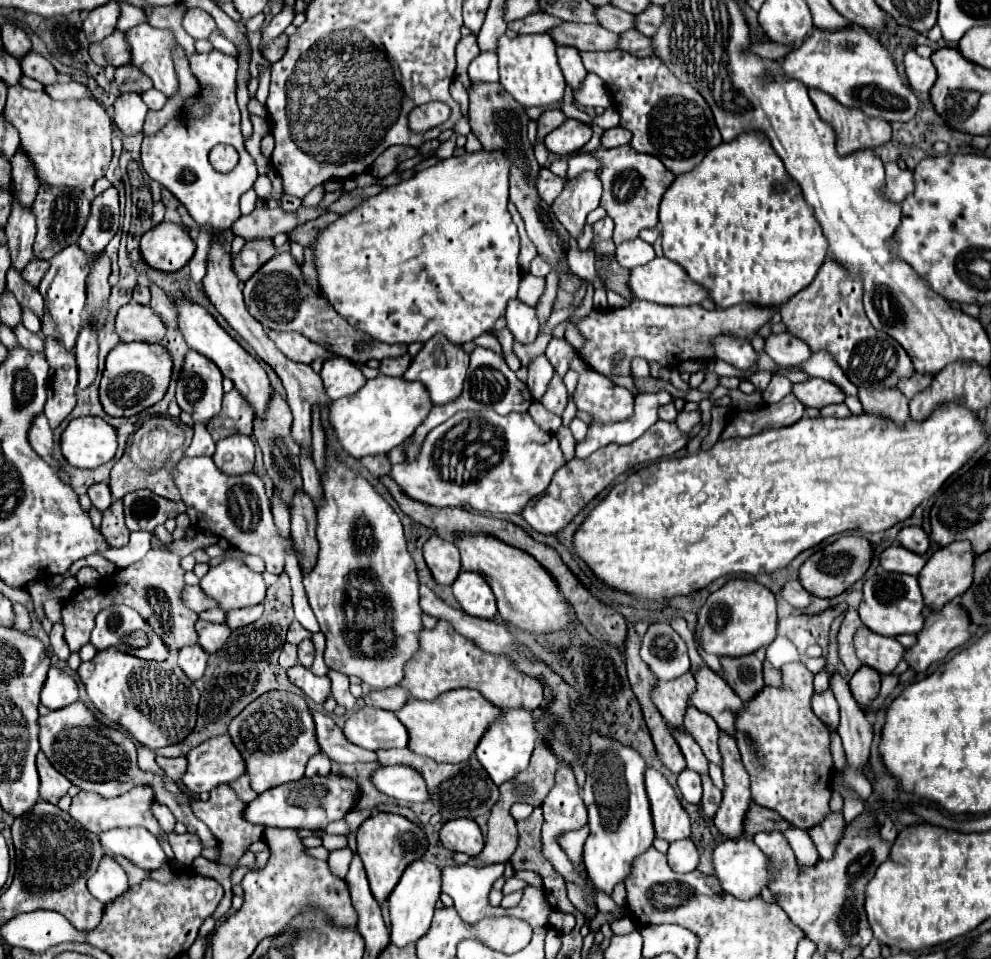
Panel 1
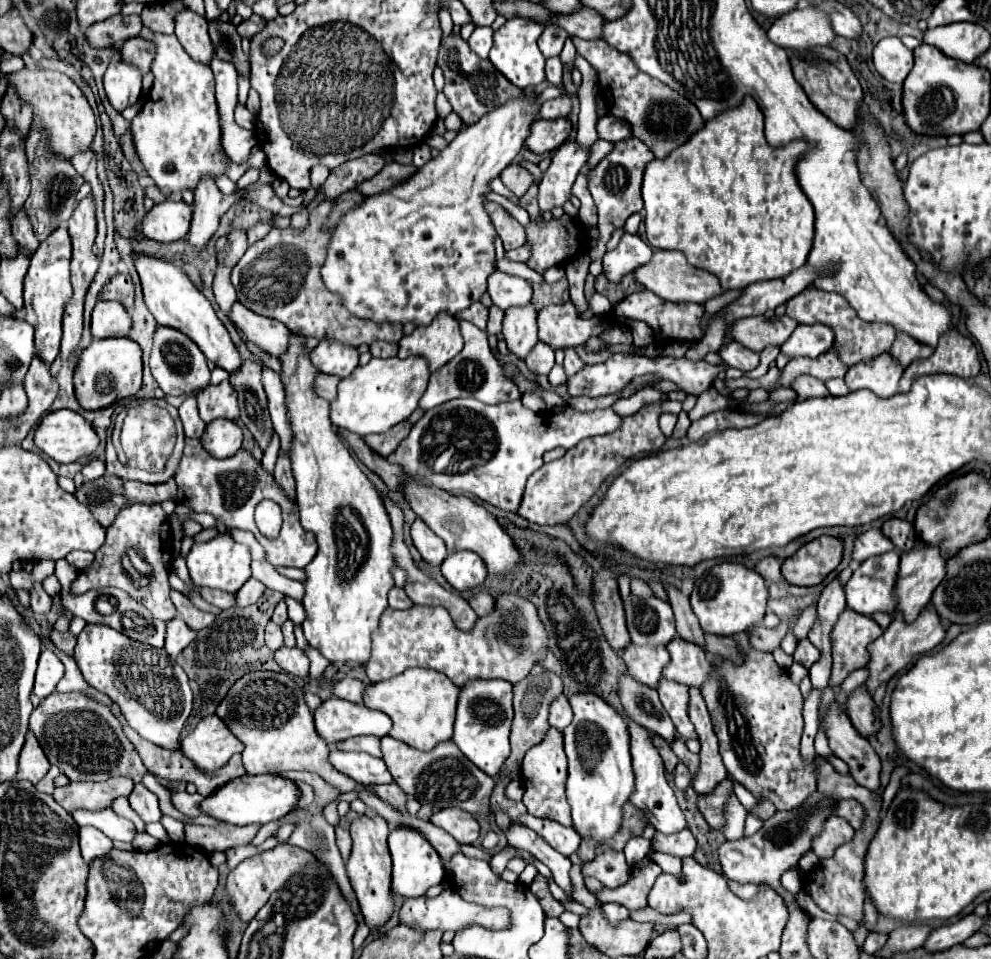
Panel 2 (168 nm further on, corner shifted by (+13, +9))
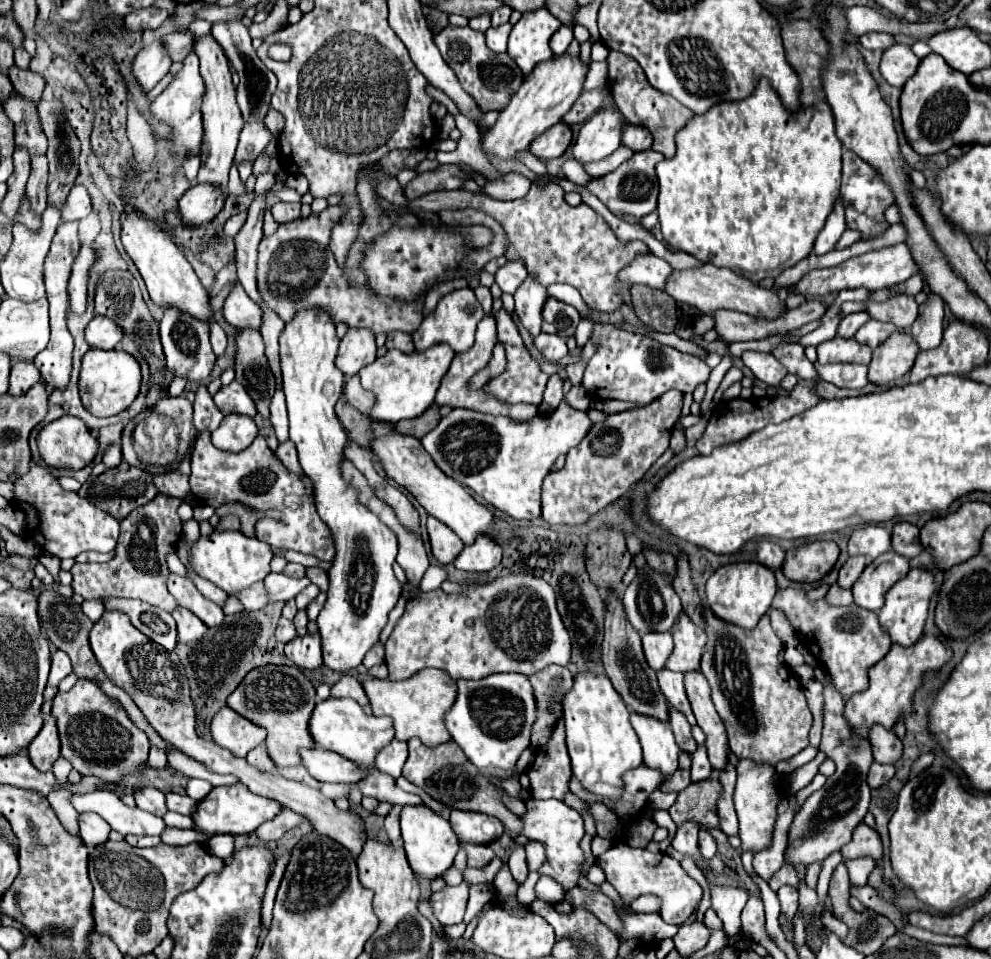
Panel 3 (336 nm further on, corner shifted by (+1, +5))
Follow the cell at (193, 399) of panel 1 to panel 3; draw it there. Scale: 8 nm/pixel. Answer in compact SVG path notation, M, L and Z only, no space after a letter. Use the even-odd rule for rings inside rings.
M165 307L163 317L159 321L159 331L161 331L163 351L167 357L167 367L171 367L175 375L185 375L189 381L197 381L197 383L207 381L215 365L215 353L209 343L209 323L189 313L183 313L177 307Z

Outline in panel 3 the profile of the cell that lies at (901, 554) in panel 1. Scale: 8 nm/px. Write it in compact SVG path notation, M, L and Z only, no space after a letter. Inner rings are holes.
M881 525L857 527L847 541L849 555L863 555L869 561L877 559L889 549L891 549L891 533Z

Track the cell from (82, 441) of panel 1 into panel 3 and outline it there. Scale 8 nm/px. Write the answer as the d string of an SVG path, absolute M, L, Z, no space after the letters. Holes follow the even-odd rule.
M63 415L39 431L37 447L47 467L79 471L95 459L99 445L81 419Z

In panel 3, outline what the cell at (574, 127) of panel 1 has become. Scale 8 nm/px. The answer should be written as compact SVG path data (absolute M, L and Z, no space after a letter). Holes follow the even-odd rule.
M561 121L555 127L549 127L545 135L539 135L531 143L529 151L541 161L547 161L553 157L561 157L569 147L569 143L571 143L571 129Z

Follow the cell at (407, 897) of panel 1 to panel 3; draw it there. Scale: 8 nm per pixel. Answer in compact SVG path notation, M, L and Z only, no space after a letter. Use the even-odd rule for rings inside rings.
M405 805L401 809L401 835L405 841L407 861L419 879L425 877L433 881L435 877L443 875L453 865L453 859L461 847L451 823L425 805Z

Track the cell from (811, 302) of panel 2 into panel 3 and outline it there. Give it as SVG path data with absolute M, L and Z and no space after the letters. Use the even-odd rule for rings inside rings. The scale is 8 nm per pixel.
M871 321L871 323L865 323L857 333L855 333L855 339L863 345L869 345L869 347L879 347L879 343L883 343L883 339L887 339L887 335L895 333L895 331L903 331L891 323L881 323L881 321Z

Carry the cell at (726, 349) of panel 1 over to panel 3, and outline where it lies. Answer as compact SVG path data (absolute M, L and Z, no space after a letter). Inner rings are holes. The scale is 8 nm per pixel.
M745 351L743 353L743 363L753 371L753 375L771 385L779 387L783 377L787 375L787 369L771 355L771 353L759 353L759 351Z

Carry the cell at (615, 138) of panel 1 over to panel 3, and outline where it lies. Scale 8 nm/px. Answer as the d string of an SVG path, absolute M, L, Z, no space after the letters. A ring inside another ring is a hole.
M627 125L623 131L623 145L631 147L633 151L647 151L653 145L653 137L645 127Z

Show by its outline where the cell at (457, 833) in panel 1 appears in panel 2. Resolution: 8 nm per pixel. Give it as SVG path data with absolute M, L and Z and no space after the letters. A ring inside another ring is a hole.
M457 807L435 813L431 817L431 823L445 829L451 837L455 837L457 843L471 845L479 837L479 823L475 821L475 817L467 811L459 811Z

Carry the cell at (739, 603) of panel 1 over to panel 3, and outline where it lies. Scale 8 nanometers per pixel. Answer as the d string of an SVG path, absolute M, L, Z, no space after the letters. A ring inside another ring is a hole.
M749 561L729 563L719 567L705 585L707 605L711 607L711 611L715 611L719 619L735 623L743 629L753 629L757 625L757 621L769 611L775 593L777 593L777 583L773 571L761 563L749 563Z

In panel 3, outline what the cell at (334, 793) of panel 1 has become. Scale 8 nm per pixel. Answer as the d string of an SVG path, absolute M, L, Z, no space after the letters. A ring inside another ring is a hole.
M235 783L235 785L227 785L227 787L213 787L213 791L197 803L191 819L193 819L193 829L201 831L209 837L219 835L219 833L239 835L239 833L255 831L261 823L273 819L279 811L281 811L281 805L275 803L273 799L255 795L247 787L243 787L243 783Z

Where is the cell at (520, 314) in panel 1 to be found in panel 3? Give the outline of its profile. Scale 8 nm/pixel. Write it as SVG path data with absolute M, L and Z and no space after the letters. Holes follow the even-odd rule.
M515 259L515 261L507 261L503 267L497 269L495 283L501 287L503 293L515 293L525 277L527 277L527 267L523 259Z

